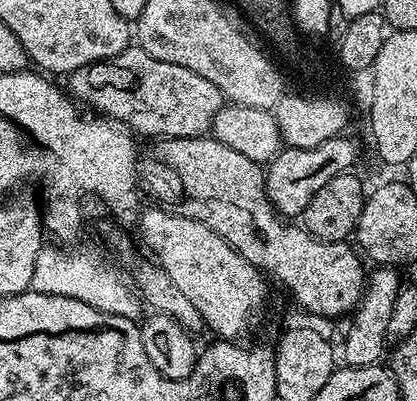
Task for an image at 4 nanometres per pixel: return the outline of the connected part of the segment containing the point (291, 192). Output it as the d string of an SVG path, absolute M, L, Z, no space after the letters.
M349 135L333 136L331 140L320 142L315 148L283 147L273 160L269 161L266 172L266 193L270 203L283 217L298 218L302 211L312 202L316 190L324 186L341 172L349 172L358 160L358 144L349 140Z

